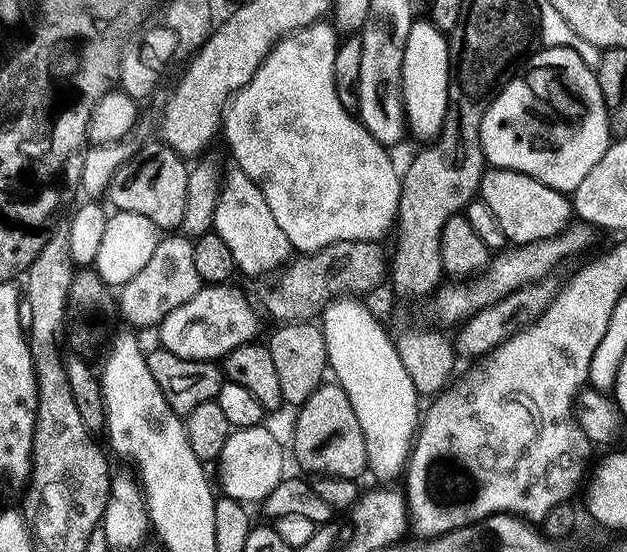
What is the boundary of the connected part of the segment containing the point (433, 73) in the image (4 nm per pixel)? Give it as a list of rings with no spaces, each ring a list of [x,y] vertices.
[[[428,20],[414,21],[403,48],[403,104],[405,121],[410,135],[417,138],[436,139],[444,126],[449,104],[449,61],[450,39],[442,34],[435,24]]]

